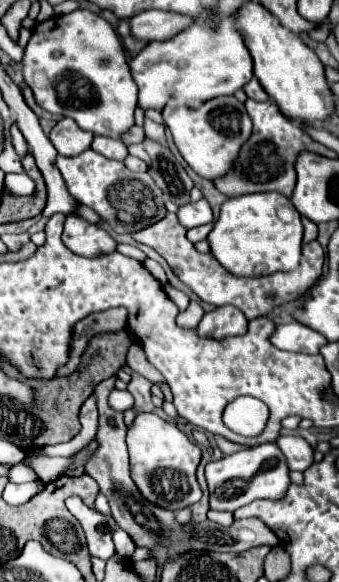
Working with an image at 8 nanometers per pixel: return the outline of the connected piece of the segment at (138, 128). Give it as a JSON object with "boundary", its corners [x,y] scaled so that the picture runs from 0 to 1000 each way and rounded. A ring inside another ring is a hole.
{"boundary":[[[407,184],[407,191],[401,191],[401,211],[395,211],[395,222],[378,222],[378,229],[366,229],[366,235],[360,235],[360,242],[366,242],[372,249],[413,246],[413,242],[425,239],[425,222],[419,222],[419,198],[425,198],[425,191]]]}

